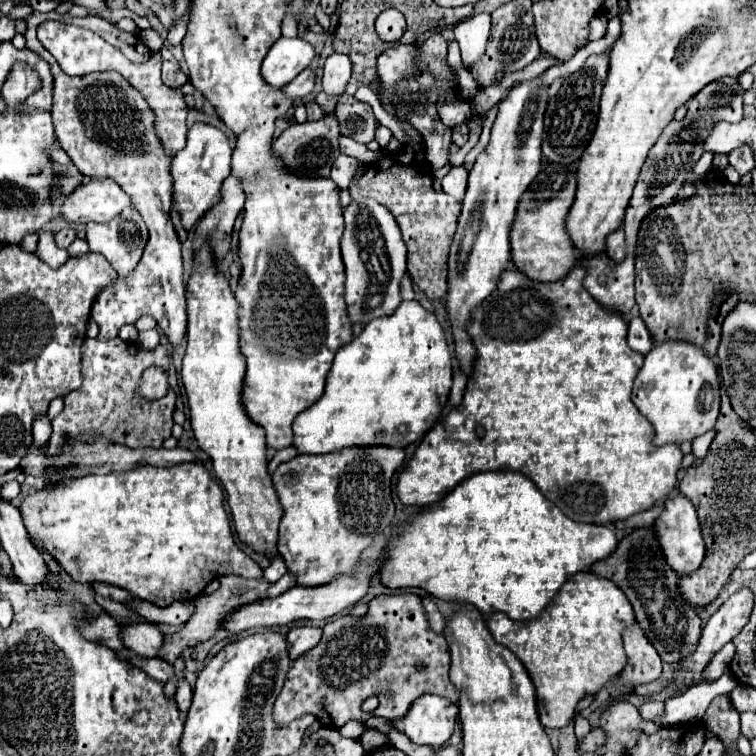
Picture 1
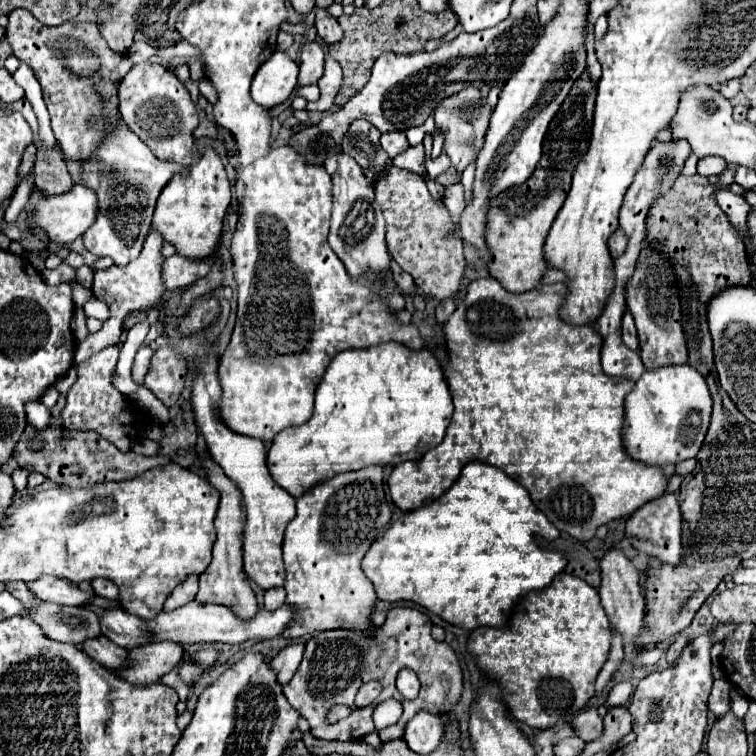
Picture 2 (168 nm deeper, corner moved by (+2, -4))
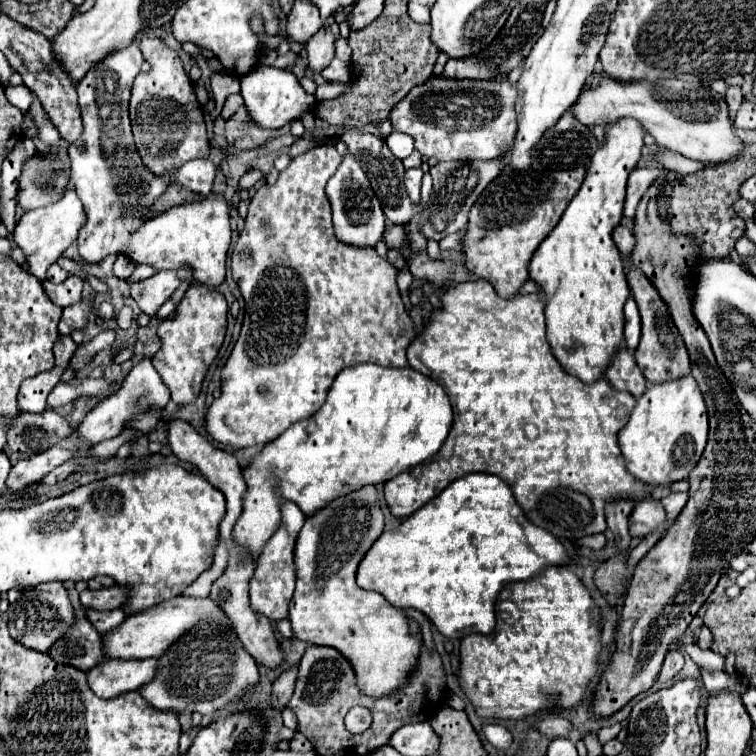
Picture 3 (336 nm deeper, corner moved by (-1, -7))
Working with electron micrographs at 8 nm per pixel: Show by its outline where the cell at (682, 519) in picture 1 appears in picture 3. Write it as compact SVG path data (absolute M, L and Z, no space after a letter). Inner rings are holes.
M650 497L638 501L630 513L630 535L632 537L648 535L664 521L664 517L666 513L660 501L654 501Z

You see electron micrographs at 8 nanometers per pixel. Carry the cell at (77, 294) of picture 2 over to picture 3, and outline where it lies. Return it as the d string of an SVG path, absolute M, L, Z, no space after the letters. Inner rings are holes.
M68 277L64 283L50 283L44 281L44 291L50 297L50 301L58 307L68 307L68 305L76 305L82 297L82 279L78 277Z

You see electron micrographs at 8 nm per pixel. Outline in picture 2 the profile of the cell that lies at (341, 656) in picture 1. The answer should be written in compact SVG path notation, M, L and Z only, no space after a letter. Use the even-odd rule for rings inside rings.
M409 606L391 608L387 612L385 624L375 628L373 632L359 632L359 630L345 630L345 628L325 630L313 636L305 646L307 648L305 648L303 662L299 670L295 672L295 676L291 678L291 682L283 686L283 694L287 702L311 724L311 734L315 738L323 738L323 740L363 738L365 734L375 732L375 724L373 724L375 706L383 700L397 698L403 702L401 720L395 726L377 730L379 738L383 742L389 742L389 740L403 736L407 722L419 710L429 710L433 714L449 714L461 696L463 674L461 674L461 666L453 648L447 642L437 642L431 636L429 616ZM401 668L411 668L413 672L417 672L417 678L421 680L421 692L415 700L405 702L395 688L395 678ZM369 680L381 682L383 692L373 704L365 708L357 708L355 694L359 686ZM335 704L347 704L353 710L353 714L335 724L329 724L327 712Z

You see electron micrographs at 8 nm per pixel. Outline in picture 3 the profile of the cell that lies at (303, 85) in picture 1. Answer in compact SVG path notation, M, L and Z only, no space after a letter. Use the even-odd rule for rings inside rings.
M334 22L324 25L308 43L306 43L306 53L308 53L308 67L314 73L320 73L332 59L334 59L334 41L340 35L339 24Z

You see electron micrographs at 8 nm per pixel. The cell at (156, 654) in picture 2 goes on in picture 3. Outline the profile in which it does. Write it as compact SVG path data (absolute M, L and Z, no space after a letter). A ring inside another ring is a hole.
M112 659L102 661L102 665L96 665L86 673L90 689L102 697L118 697L128 691L140 689L144 683L152 681L156 673L156 659L142 659L142 661L124 661L124 659Z

